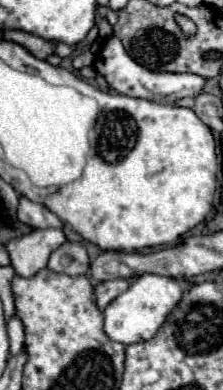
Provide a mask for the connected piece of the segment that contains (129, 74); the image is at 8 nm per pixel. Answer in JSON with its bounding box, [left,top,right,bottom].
[93,35,205,103]

